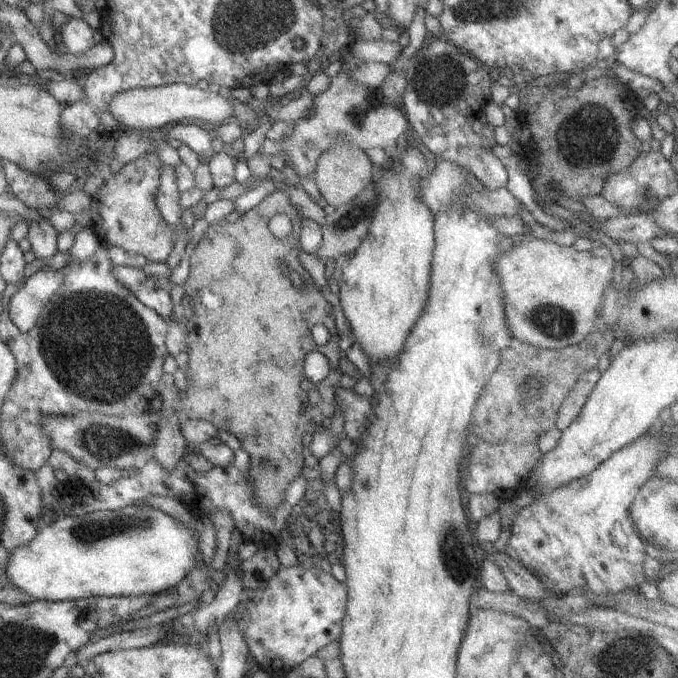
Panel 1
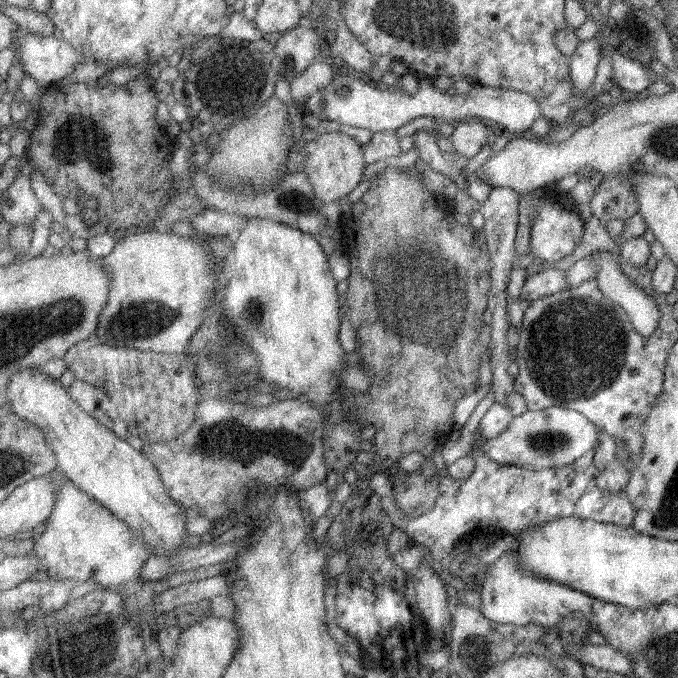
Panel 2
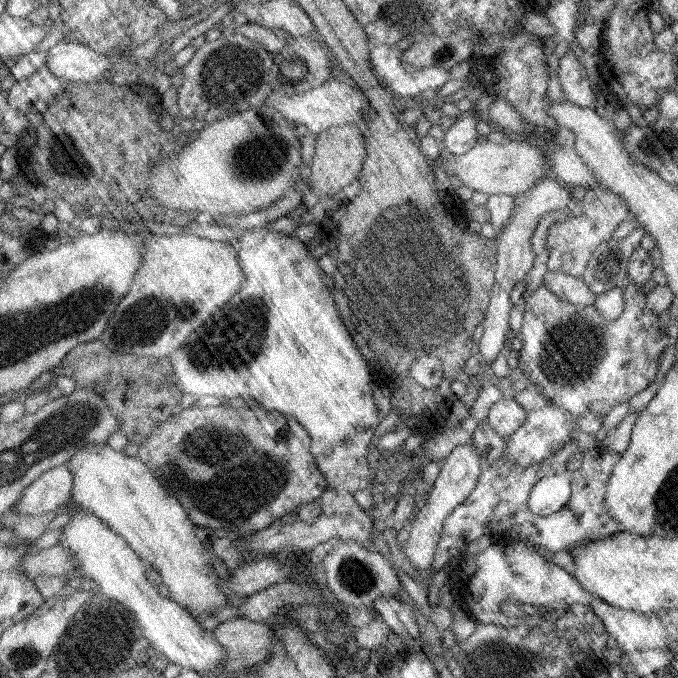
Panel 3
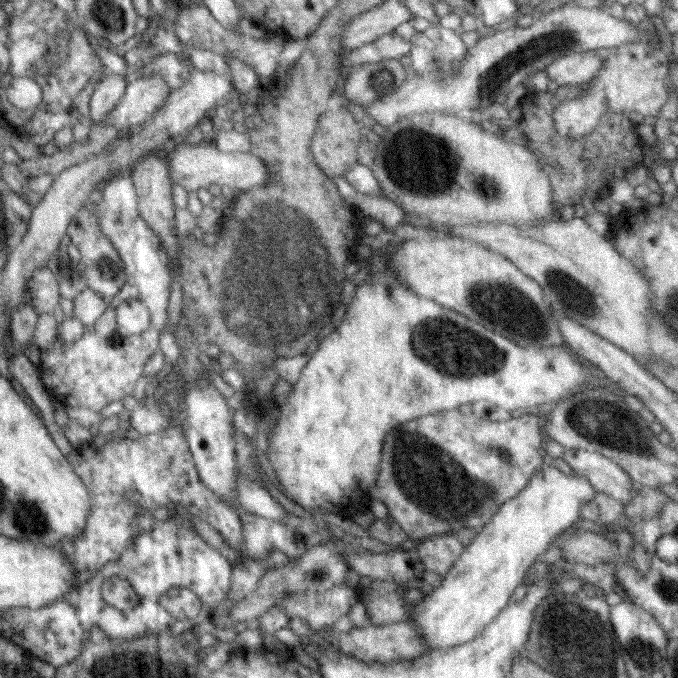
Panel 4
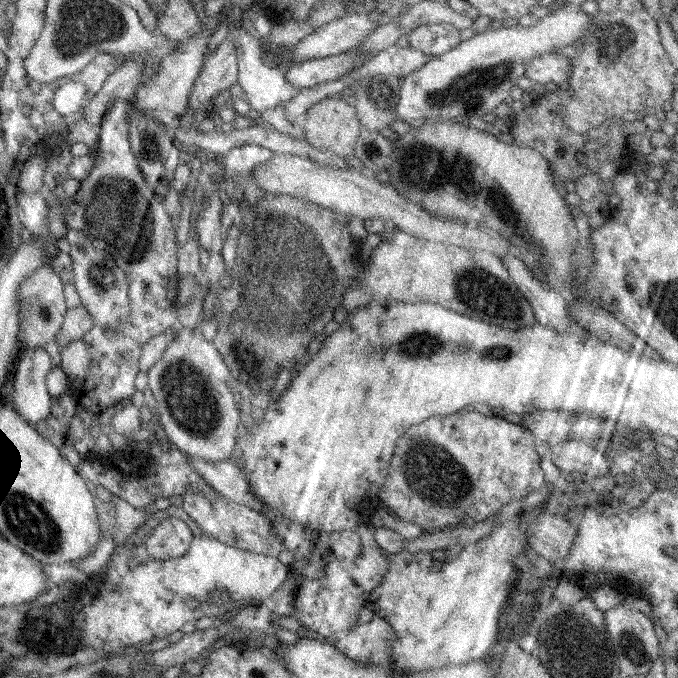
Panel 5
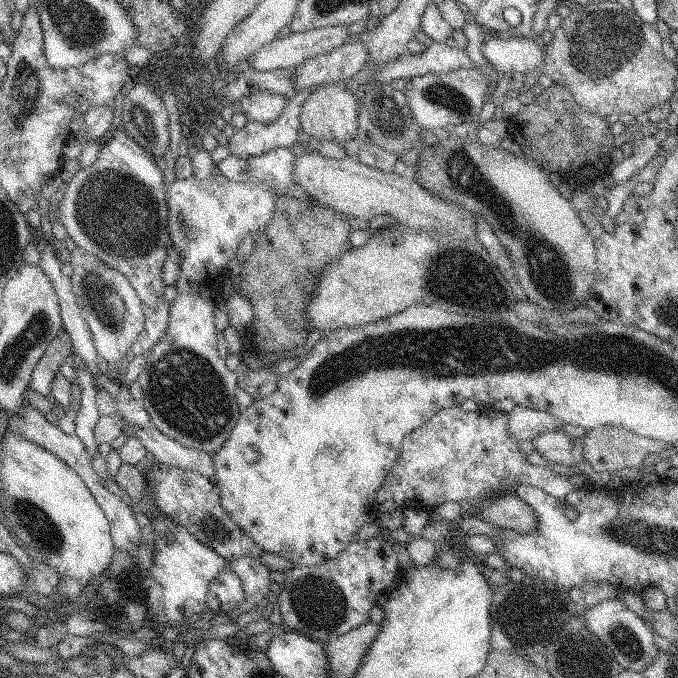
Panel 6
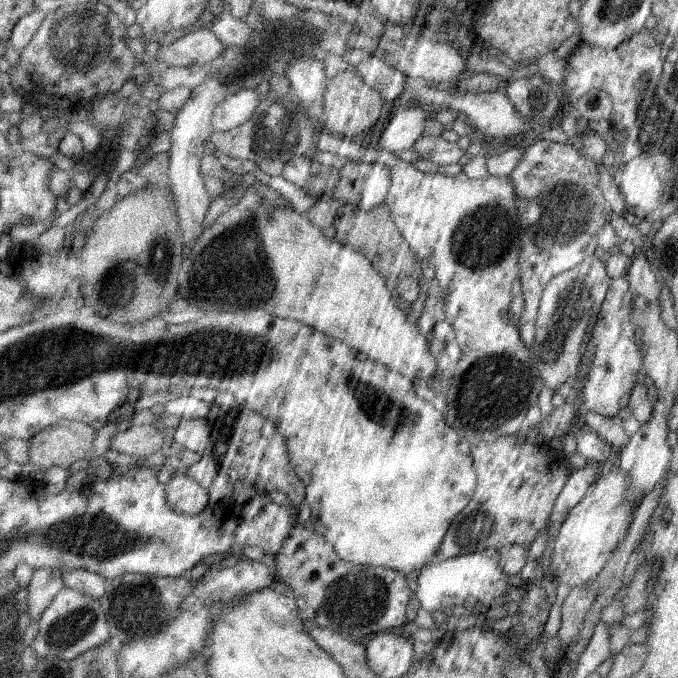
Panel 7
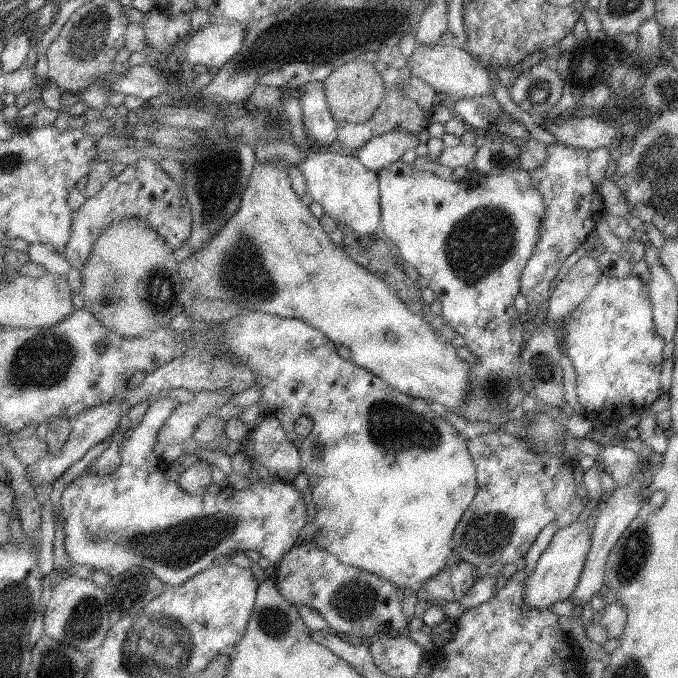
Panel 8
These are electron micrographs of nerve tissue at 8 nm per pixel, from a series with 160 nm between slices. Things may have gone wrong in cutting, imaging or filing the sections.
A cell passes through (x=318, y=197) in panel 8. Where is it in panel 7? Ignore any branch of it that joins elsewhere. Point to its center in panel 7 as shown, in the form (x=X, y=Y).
(x=365, y=185)

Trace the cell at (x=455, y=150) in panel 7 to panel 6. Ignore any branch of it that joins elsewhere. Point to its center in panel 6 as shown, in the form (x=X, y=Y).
(x=254, y=138)

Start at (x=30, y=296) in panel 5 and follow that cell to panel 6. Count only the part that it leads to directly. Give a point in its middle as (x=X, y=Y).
(x=32, y=318)

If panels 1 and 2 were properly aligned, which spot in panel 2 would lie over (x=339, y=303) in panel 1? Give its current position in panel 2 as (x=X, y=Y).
(x=338, y=303)

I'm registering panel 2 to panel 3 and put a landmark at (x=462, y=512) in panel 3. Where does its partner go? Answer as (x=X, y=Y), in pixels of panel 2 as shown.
(x=462, y=512)

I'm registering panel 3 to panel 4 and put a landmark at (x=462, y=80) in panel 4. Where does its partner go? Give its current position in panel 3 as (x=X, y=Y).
(x=215, y=80)

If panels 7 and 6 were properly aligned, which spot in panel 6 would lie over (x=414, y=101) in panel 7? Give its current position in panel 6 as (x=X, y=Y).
(x=263, y=101)

